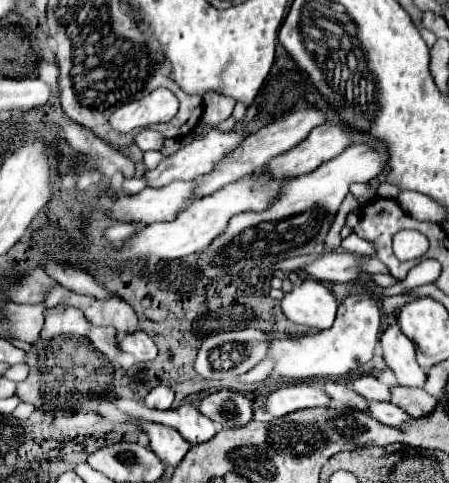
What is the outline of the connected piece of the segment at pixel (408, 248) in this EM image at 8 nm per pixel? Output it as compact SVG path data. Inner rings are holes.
M402 230L393 237L393 252L399 260L417 260L428 248L428 239L419 231Z

